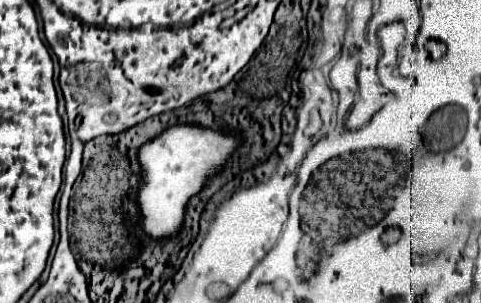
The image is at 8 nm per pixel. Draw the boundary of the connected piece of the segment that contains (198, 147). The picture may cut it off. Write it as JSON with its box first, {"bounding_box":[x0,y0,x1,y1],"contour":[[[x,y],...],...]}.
{"bounding_box":[138,127,234,239],"contour":[[[170,127],[170,131],[154,139],[154,143],[146,143],[138,155],[144,169],[138,193],[144,231],[154,239],[170,239],[176,235],[184,225],[184,209],[190,195],[202,189],[202,179],[206,179],[210,171],[218,171],[230,151],[234,151],[230,139],[222,139],[222,135],[214,135],[214,131],[198,131],[198,127]]]}

